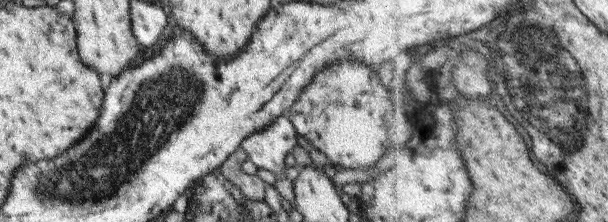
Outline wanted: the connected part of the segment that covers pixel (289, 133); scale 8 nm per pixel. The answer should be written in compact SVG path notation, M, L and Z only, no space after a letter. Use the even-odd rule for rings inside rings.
M286 114L276 117L272 123L244 138L239 145L246 158L257 169L266 169L275 179L284 178L284 156L296 145L297 133Z

